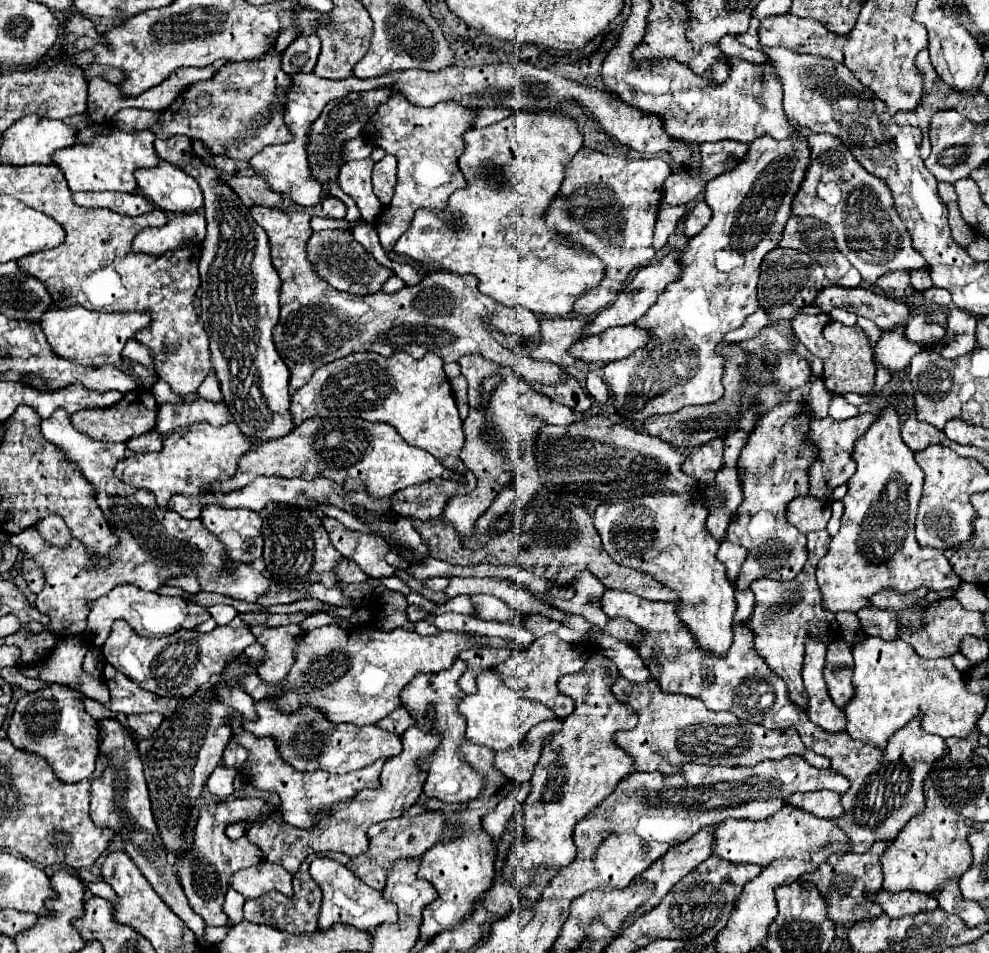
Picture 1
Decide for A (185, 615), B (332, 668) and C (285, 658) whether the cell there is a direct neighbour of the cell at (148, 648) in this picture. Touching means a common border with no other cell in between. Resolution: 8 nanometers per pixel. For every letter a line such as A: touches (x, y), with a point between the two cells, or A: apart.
A: touches (141, 635)
B: touches (229, 661)
C: touches (248, 628)

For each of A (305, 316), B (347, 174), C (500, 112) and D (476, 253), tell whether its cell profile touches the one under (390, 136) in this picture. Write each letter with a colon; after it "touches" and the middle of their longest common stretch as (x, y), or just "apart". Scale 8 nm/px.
A: touches (431, 272)
B: touches (378, 215)
C: touches (476, 116)
D: touches (407, 230)

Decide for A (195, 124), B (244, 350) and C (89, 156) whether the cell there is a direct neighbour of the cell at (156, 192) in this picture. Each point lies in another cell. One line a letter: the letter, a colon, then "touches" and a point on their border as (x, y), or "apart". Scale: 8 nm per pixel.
A: apart
B: touches (190, 176)
C: touches (139, 168)

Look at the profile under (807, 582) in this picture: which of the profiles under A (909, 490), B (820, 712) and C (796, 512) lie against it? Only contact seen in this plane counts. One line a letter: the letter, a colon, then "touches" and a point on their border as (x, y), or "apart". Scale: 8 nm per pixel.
A: touches (817, 582)
B: touches (803, 662)
C: touches (816, 530)

